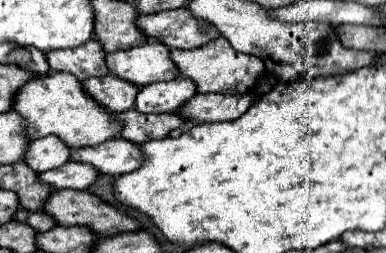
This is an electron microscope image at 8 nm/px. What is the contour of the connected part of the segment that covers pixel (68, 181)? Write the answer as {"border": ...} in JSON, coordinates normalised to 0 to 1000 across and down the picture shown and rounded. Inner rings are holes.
{"border":[[[168,640],[158,664],[101,688],[101,719],[132,735],[137,751],[225,751],[251,711],[251,672],[231,648]]]}

